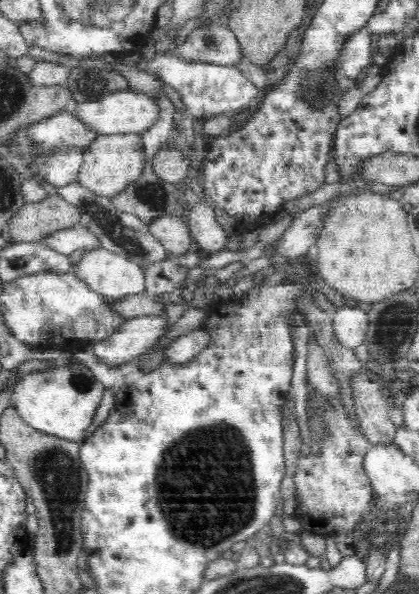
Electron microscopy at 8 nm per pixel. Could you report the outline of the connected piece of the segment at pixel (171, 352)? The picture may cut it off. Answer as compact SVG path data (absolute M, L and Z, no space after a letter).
M200 329L169 341L163 347L165 362L177 365L191 361L207 345L208 339L207 332Z

